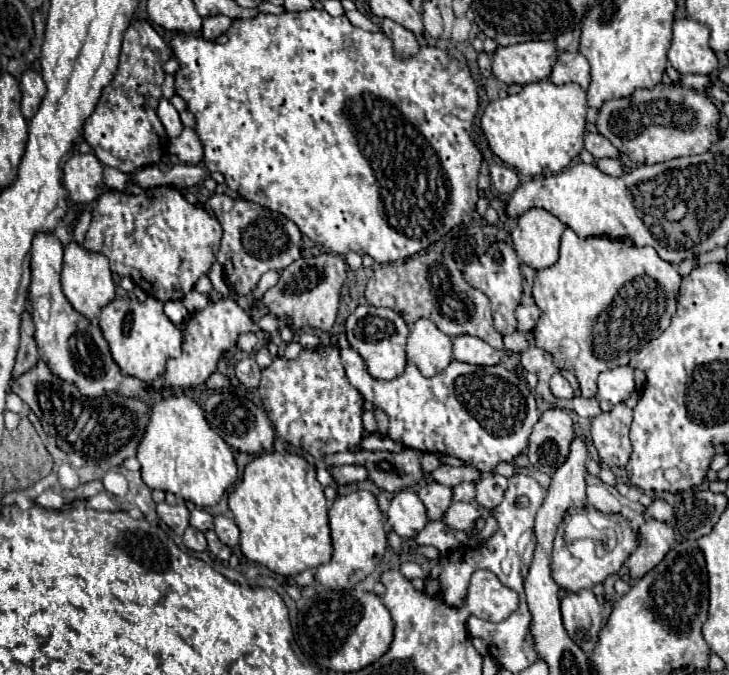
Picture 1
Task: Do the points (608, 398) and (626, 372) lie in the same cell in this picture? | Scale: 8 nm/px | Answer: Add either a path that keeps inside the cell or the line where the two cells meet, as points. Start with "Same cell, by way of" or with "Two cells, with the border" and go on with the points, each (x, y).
Same cell, by way of (616, 393)

